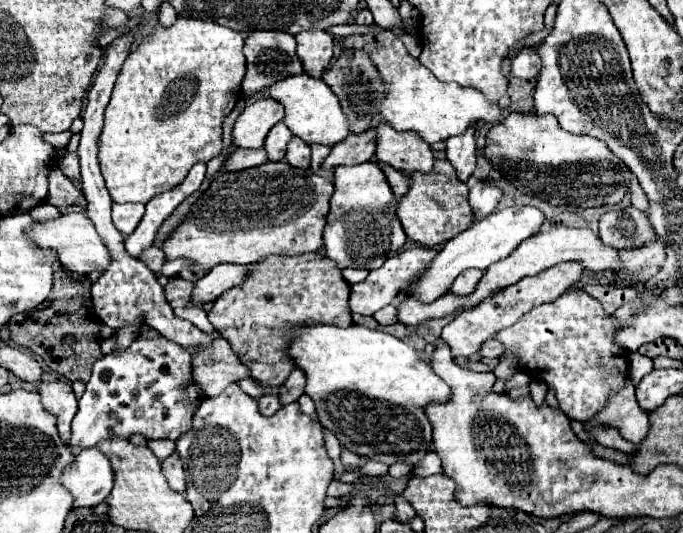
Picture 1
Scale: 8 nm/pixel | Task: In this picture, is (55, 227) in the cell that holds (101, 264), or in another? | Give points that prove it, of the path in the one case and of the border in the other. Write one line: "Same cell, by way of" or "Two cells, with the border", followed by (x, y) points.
Same cell, by way of (80, 238)

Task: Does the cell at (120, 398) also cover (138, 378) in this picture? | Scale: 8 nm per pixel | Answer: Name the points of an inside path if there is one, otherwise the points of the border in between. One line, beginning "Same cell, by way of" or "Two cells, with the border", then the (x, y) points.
Same cell, by way of (124, 386)

